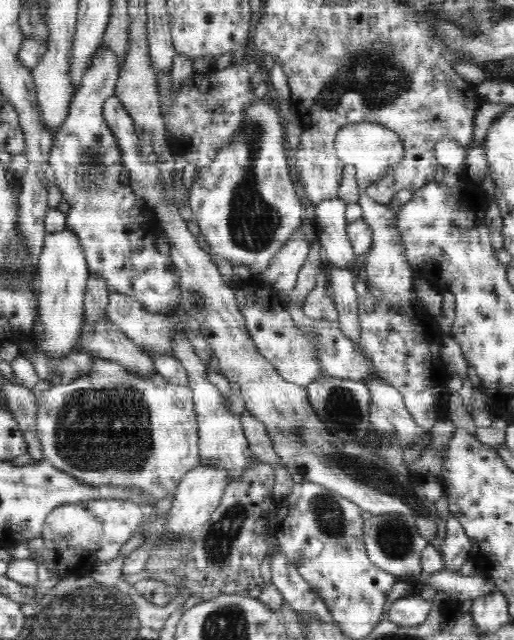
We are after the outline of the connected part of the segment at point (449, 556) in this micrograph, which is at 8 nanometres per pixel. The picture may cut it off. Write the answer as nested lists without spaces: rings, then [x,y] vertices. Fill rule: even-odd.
[[[450,513],[444,521],[446,534],[442,537],[441,550],[445,569],[460,572],[469,558],[470,540],[462,524]]]

